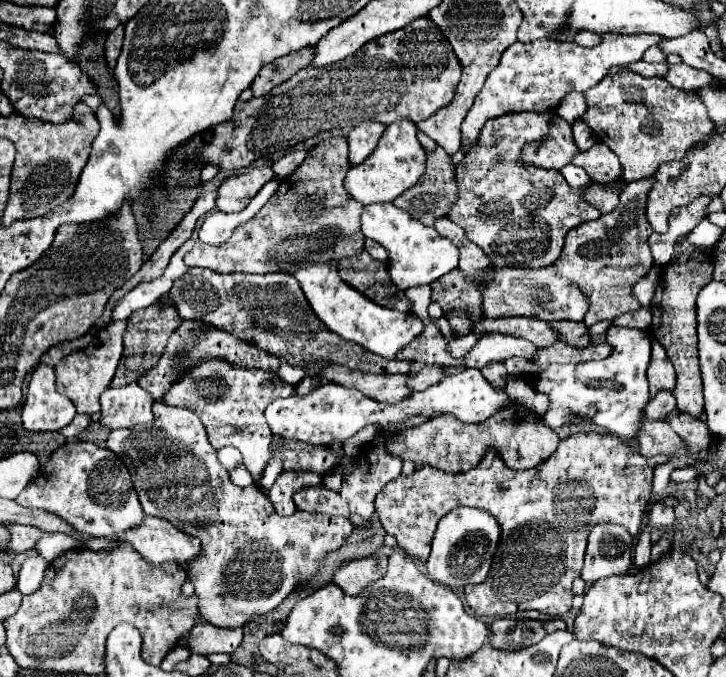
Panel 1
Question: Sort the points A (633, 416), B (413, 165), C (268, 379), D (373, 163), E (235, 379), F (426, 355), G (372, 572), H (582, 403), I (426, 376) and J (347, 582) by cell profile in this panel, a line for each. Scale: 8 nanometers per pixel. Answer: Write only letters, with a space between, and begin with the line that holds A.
A H
B D
C E
F
G J
I

